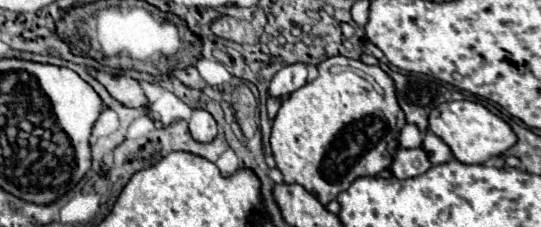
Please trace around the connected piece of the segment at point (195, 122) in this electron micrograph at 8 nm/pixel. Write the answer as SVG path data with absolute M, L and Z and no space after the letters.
M194 110L192 118L190 118L190 134L200 144L214 142L214 138L218 136L216 120L204 110Z

